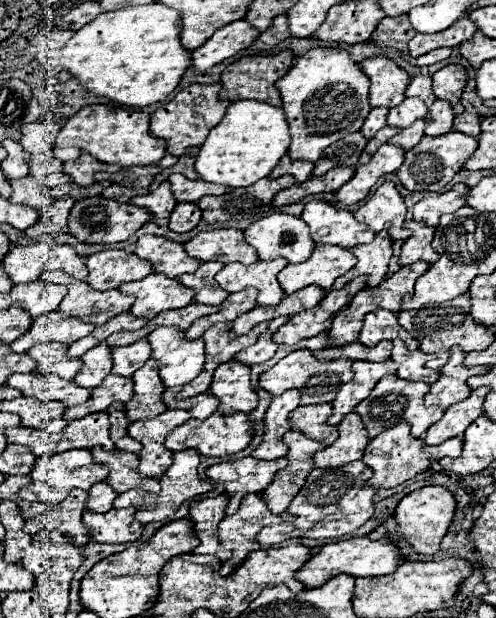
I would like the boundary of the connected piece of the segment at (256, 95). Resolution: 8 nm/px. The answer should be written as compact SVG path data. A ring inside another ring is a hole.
M282 50L278 54L272 56L244 56L238 62L230 64L224 72L222 72L222 90L220 90L220 100L258 100L258 102L266 102L272 106L280 106L280 92L276 90L276 80L280 80L290 66L294 64L294 54L290 50Z

